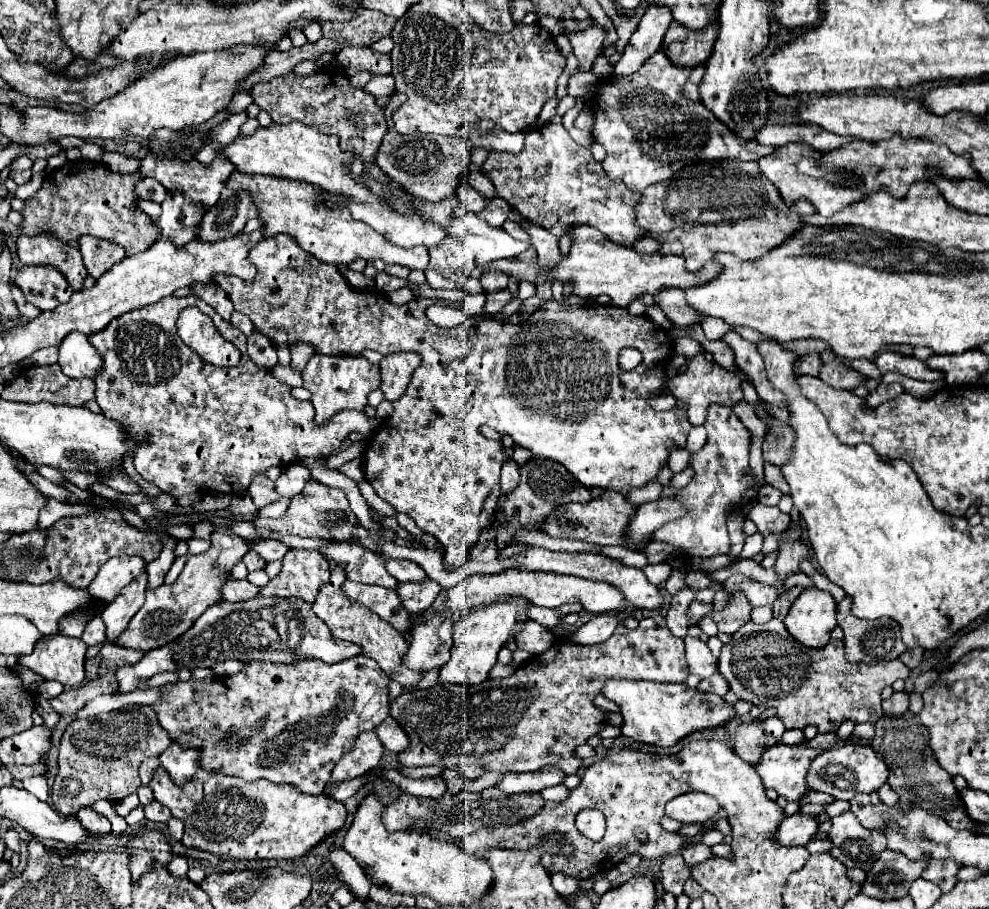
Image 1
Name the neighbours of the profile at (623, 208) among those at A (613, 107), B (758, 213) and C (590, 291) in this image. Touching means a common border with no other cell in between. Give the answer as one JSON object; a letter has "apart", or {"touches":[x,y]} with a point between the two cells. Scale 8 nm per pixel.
{"A":{"touches":[618,179]},"B":{"touches":[635,217]},"C":{"touches":[615,242]}}

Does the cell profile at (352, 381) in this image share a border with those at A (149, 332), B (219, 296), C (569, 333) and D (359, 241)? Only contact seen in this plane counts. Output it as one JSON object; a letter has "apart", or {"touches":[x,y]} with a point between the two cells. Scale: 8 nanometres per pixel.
{"A":{"touches":[333,415]},"B":"apart","C":{"touches":[336,354]},"D":"apart"}

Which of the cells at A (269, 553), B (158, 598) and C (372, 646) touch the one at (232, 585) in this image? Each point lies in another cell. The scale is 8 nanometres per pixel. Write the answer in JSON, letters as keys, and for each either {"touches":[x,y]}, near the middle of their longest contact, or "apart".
{"A":"apart","B":{"touches":[222,587]},"C":"apart"}

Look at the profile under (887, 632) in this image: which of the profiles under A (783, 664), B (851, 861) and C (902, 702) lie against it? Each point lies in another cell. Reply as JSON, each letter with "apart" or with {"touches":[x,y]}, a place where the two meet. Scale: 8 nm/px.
{"A":{"touches":[862,661]},"B":"apart","C":"apart"}

